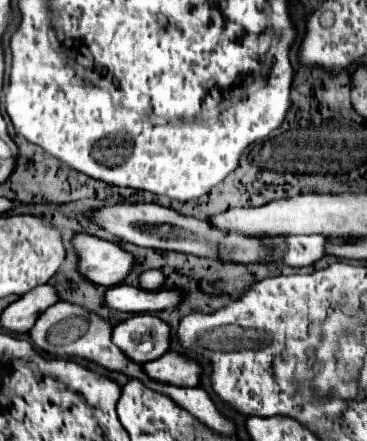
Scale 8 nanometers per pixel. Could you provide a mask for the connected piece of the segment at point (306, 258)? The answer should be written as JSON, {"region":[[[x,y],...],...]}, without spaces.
{"region":[[[289,235],[285,239],[265,239],[263,245],[269,249],[275,249],[279,243],[287,243],[287,253],[283,255],[283,263],[291,267],[303,267],[313,265],[325,255],[327,237],[323,235]]]}

